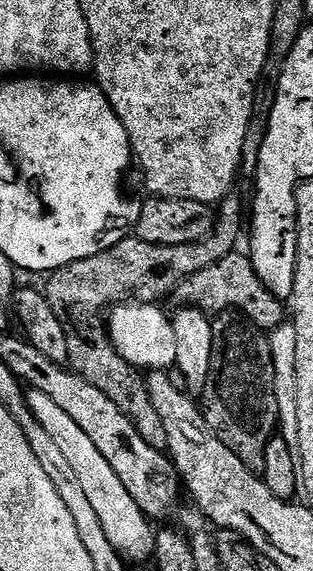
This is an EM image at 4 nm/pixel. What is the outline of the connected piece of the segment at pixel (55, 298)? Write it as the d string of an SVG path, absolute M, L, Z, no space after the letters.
M233 198L221 200L217 226L203 241L187 245L151 245L130 237L103 253L60 267L48 276L49 284L43 287L47 301L51 301L55 309L55 317L63 321L63 333L67 333L68 364L72 370L91 381L95 389L107 393L107 397L111 397L111 401L115 401L115 405L119 405L119 409L133 422L135 429L139 429L139 437L160 451L168 452L169 449L167 428L151 403L145 375L119 357L109 336L105 314L107 309L130 301L156 304L161 301L157 299L165 299L168 295L170 298L188 275L199 273L223 261L223 257L234 254L238 250L241 222L244 219L246 222L247 211L241 208L239 200Z

